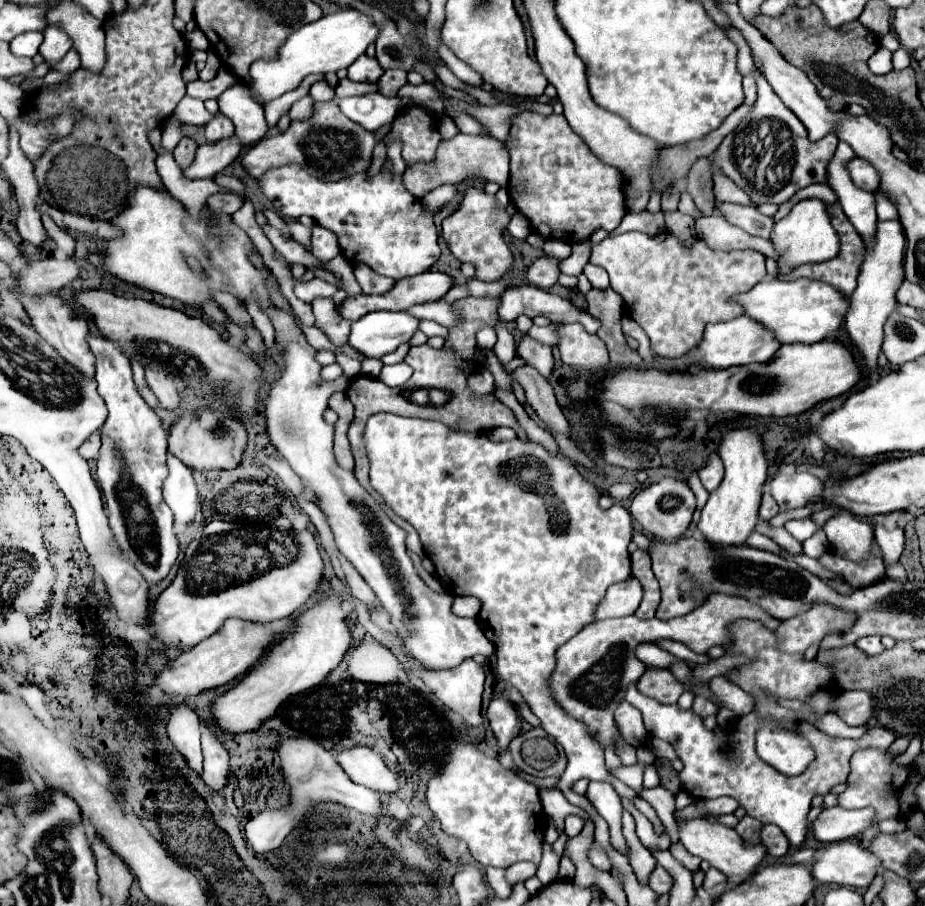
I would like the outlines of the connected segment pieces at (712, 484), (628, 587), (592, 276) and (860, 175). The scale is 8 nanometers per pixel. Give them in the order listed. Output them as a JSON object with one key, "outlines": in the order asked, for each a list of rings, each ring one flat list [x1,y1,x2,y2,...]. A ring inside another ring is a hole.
{"outlines":[[[709,454,707,464,699,470,699,478,707,492,713,492,719,486,719,482,723,480,723,462,717,454]],[[631,576,629,580,617,582,607,590,607,596,603,604,599,604,595,618,605,620,605,618,619,618,619,616,631,616,643,598,643,586,641,582]],[[587,264,583,274,589,278,589,282,595,286,595,288,607,288,609,286,609,276,605,270,601,270,599,266,593,266,593,264]],[[853,158,853,160,849,160,849,162,847,162,847,172,849,172,849,176,851,176,851,180,855,182,857,188,869,190,869,192,877,190,877,186,879,186,879,176,877,176,875,168,873,168,867,160,863,160,863,158]]]}

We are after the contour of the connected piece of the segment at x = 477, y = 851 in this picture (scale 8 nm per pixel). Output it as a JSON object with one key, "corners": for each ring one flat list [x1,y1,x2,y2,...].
{"corners":[[457,744,451,748,445,764,429,780,427,802,441,820,441,828,465,840,471,856,479,864,495,868,509,868,523,860,539,864,547,822,537,786,521,780,473,744]]}

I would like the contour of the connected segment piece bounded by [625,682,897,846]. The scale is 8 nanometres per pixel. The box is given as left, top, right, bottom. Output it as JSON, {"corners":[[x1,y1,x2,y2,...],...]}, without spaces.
{"corners":[[631,682,627,688,625,700,641,710,645,730,653,738,661,738,673,746,679,760,683,762,683,770,679,772,681,788,687,790,693,798,719,798,719,796,733,796,739,804,747,810,747,814,763,824,779,826,793,846,801,846,807,840,809,822,807,814,811,810,811,800,815,796,825,796,831,792,833,786,847,782,849,760,855,752,865,748,879,748,887,750,893,740,897,738,895,732,887,732,887,728,867,728,861,738,833,738,811,726,809,722,793,722,783,724,783,728,797,732,803,736,811,748,815,750,813,762,807,766,805,772,797,776,785,776,777,772,773,766,765,764,755,752,755,732,761,728,763,720,759,712,749,712,737,718,737,724,725,732,725,736,717,736,713,730,707,730,703,718,693,710,681,710,677,704,661,704,649,696,643,696,637,690,637,682]]}

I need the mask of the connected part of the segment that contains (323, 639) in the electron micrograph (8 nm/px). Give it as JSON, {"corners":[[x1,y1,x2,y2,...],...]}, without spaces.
{"corners":[[321,594,319,602,297,618,293,634,275,644,269,654,259,664,255,664,255,668,251,668,235,688,231,688,227,694,219,696,213,702,211,710,215,716,215,724,229,734,251,732,259,728,267,718,277,712,283,700,293,694,305,692,315,684,321,684,321,680,327,678,327,674,339,664,349,644,351,634,345,624,341,598]]}

